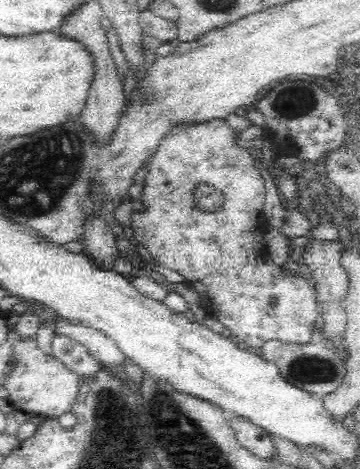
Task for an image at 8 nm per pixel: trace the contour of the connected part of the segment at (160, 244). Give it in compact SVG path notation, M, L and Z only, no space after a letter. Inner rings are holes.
M226 119L211 120L165 136L156 155L146 163L148 173L141 196L144 204L142 210L133 210L130 214L130 230L132 238L152 256L152 269L175 270L184 275L187 285L196 290L204 307L224 324L225 331L260 351L261 346L271 340L311 341L311 331L319 324L321 315L313 284L302 277L285 275L267 260L264 236L269 226L262 212L266 198L265 181L248 151L238 144L234 128ZM199 183L212 184L221 191L223 204L216 212L196 209L193 189Z

